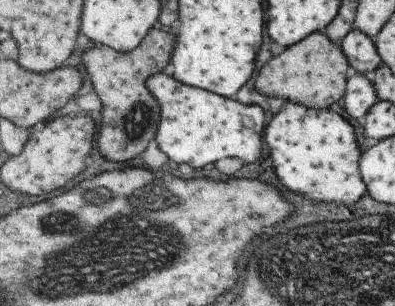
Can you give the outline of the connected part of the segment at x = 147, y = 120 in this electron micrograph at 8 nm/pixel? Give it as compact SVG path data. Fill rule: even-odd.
M152 28L145 40L131 52L119 52L107 45L98 45L84 55L82 63L94 91L102 101L102 133L99 134L100 151L110 161L132 161L140 157L146 147L156 139L161 125L162 108L157 97L147 85L149 77L168 71L173 53L177 47L177 35L174 28L171 32Z

